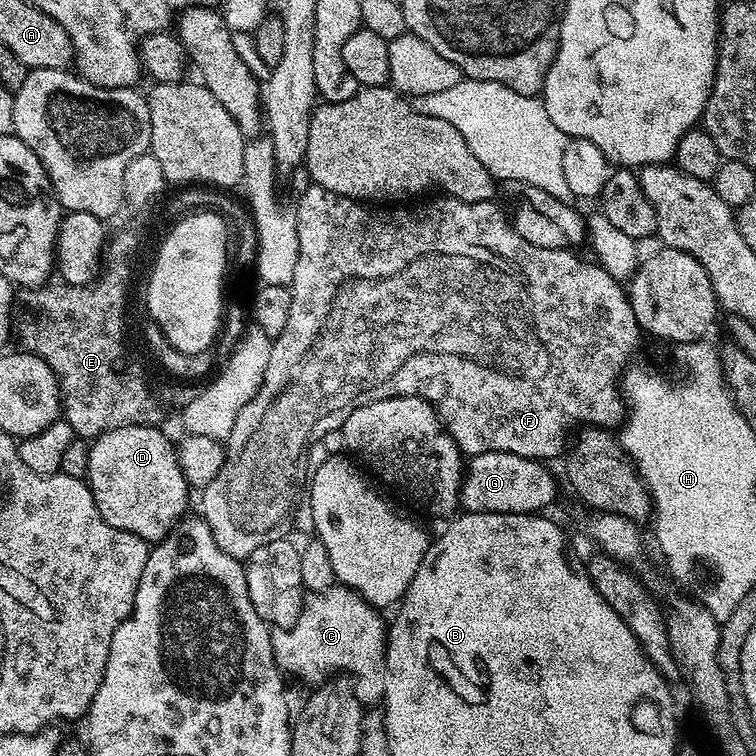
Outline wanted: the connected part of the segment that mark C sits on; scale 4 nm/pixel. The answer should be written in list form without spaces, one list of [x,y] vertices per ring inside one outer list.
[[[337,582],[321,592],[309,592],[298,622],[290,629],[272,632],[276,667],[285,674],[301,676],[308,686],[319,686],[333,674],[347,674],[355,683],[361,705],[379,705],[388,681],[384,661],[388,629],[380,616],[383,615],[345,584]]]

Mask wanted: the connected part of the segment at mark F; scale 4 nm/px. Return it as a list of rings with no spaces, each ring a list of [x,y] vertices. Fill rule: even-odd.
[[[309,183],[309,184],[308,184],[308,185],[307,185],[307,187],[308,187],[308,189],[306,189],[306,190],[305,190],[305,192],[304,192],[304,193],[302,193],[302,194],[301,194],[301,196],[300,196],[300,201],[298,201],[298,202],[297,202],[297,204],[296,204],[296,208],[295,208],[295,207],[294,207],[294,215],[295,215],[295,217],[296,217],[296,222],[297,222],[297,232],[298,232],[298,262],[297,262],[297,266],[296,266],[296,267],[295,267],[295,269],[294,269],[294,276],[293,276],[293,280],[292,280],[292,283],[291,283],[291,285],[290,285],[290,289],[291,289],[291,294],[292,294],[292,297],[291,297],[291,298],[290,298],[290,316],[289,316],[289,318],[288,318],[288,319],[287,319],[287,323],[286,323],[286,328],[285,328],[285,330],[283,330],[283,332],[282,332],[282,334],[279,334],[279,335],[278,335],[278,337],[276,337],[276,339],[273,339],[273,341],[272,341],[272,349],[271,349],[271,350],[270,350],[270,366],[266,366],[266,374],[265,374],[265,375],[264,375],[264,381],[263,381],[263,382],[262,382],[262,386],[261,386],[261,387],[260,387],[260,389],[259,389],[259,390],[258,390],[258,394],[254,394],[254,398],[250,398],[250,402],[246,402],[246,406],[242,406],[242,414],[238,414],[238,422],[234,422],[234,430],[233,430],[233,431],[232,431],[232,433],[231,433],[231,434],[229,434],[229,436],[228,436],[228,439],[227,439],[227,441],[226,441],[226,455],[225,455],[225,458],[224,458],[224,461],[223,461],[223,462],[222,462],[222,470],[218,470],[218,474],[214,474],[214,482],[210,482],[210,483],[209,483],[209,484],[207,484],[207,486],[205,486],[205,488],[203,488],[203,489],[202,489],[202,491],[201,491],[201,492],[200,492],[200,493],[199,493],[199,496],[200,496],[200,508],[198,508],[198,512],[199,512],[199,515],[201,515],[201,516],[203,516],[203,518],[204,518],[204,521],[205,521],[205,522],[206,522],[206,523],[207,523],[207,524],[208,524],[208,525],[209,525],[209,526],[210,526],[210,530],[211,530],[211,531],[212,531],[212,533],[213,533],[213,534],[214,534],[214,542],[218,542],[218,546],[222,546],[222,550],[226,550],[226,554],[230,554],[230,555],[231,555],[231,556],[232,556],[232,557],[234,557],[234,559],[235,559],[235,560],[238,560],[238,561],[241,561],[241,562],[244,562],[244,561],[247,561],[247,558],[248,558],[248,556],[249,556],[249,555],[250,555],[250,554],[254,554],[254,550],[258,550],[258,546],[266,546],[266,542],[274,542],[274,541],[275,541],[275,540],[283,540],[283,539],[285,539],[285,537],[287,537],[287,536],[288,536],[288,535],[289,535],[289,533],[288,533],[288,526],[289,526],[289,530],[290,530],[290,525],[291,525],[291,524],[292,524],[292,523],[293,523],[293,520],[294,520],[294,513],[295,513],[295,511],[296,511],[296,509],[297,509],[297,507],[298,507],[298,505],[299,505],[299,504],[300,504],[300,503],[301,503],[301,500],[302,500],[302,497],[303,497],[303,496],[304,496],[304,495],[305,495],[305,492],[306,492],[306,485],[307,485],[307,484],[308,484],[308,483],[309,483],[309,480],[310,480],[310,477],[309,477],[309,476],[308,476],[308,474],[307,474],[307,470],[306,470],[306,464],[307,464],[307,454],[308,454],[308,452],[309,452],[309,450],[311,450],[311,446],[312,446],[312,444],[313,444],[313,441],[315,441],[315,440],[316,440],[316,439],[317,439],[317,438],[328,438],[328,435],[330,435],[330,434],[331,434],[331,432],[336,432],[336,433],[339,433],[339,432],[340,432],[340,431],[341,431],[341,429],[343,429],[343,427],[344,427],[344,423],[345,423],[345,422],[346,422],[346,418],[350,418],[350,414],[354,414],[354,410],[358,410],[358,406],[366,406],[366,405],[367,405],[367,404],[373,404],[373,403],[374,403],[374,402],[382,402],[382,401],[383,401],[383,400],[385,400],[385,399],[386,399],[386,398],[394,398],[394,397],[395,397],[395,396],[414,396],[414,395],[418,395],[418,396],[423,396],[423,397],[424,397],[424,399],[425,399],[425,400],[428,400],[428,401],[430,401],[430,402],[431,402],[431,403],[432,403],[432,405],[434,405],[434,407],[435,407],[435,409],[436,409],[436,415],[437,415],[437,416],[439,416],[439,417],[440,417],[440,419],[441,419],[441,421],[442,421],[442,424],[443,424],[443,427],[444,427],[444,428],[445,428],[445,429],[446,429],[446,432],[447,432],[447,435],[449,435],[449,436],[453,436],[453,438],[454,438],[454,439],[456,439],[456,444],[457,444],[457,446],[459,446],[459,448],[460,448],[460,451],[461,451],[461,452],[463,452],[463,453],[464,453],[464,455],[465,455],[465,457],[468,457],[468,458],[471,458],[471,457],[474,457],[474,456],[477,456],[477,455],[478,455],[478,454],[482,454],[482,453],[483,453],[483,452],[509,452],[509,453],[510,453],[510,454],[518,454],[518,455],[519,455],[519,456],[525,456],[525,457],[526,457],[526,458],[530,458],[530,459],[531,459],[531,460],[539,460],[539,461],[541,461],[541,462],[552,462],[552,459],[554,459],[554,458],[555,458],[555,456],[560,456],[560,457],[563,457],[563,456],[564,456],[564,455],[565,455],[565,452],[566,452],[566,445],[567,445],[567,444],[568,444],[568,443],[569,443],[569,440],[570,440],[570,433],[571,433],[571,432],[572,432],[572,431],[573,431],[573,430],[576,430],[576,429],[579,429],[579,428],[580,428],[580,427],[581,427],[581,426],[591,426],[591,427],[594,427],[594,428],[603,428],[603,429],[605,429],[605,430],[612,430],[612,429],[615,429],[615,428],[616,428],[616,427],[617,427],[617,426],[620,426],[620,425],[623,425],[623,423],[624,423],[624,421],[625,421],[625,419],[626,419],[626,401],[625,401],[625,399],[624,399],[624,397],[623,397],[623,395],[622,395],[622,388],[621,388],[621,385],[620,385],[620,383],[621,383],[621,380],[622,380],[622,377],[623,377],[623,375],[624,375],[624,370],[625,370],[625,368],[627,368],[627,367],[628,367],[628,365],[629,365],[629,364],[631,364],[631,363],[633,363],[633,360],[634,360],[634,357],[635,357],[635,356],[632,356],[632,355],[634,355],[634,354],[635,354],[635,352],[636,352],[636,351],[638,351],[638,350],[639,350],[639,348],[640,348],[640,339],[642,339],[642,333],[641,333],[641,330],[640,330],[640,323],[639,323],[639,322],[638,322],[638,318],[634,318],[634,310],[633,310],[633,309],[632,309],[632,303],[630,303],[630,302],[629,302],[629,300],[628,300],[628,293],[627,293],[627,291],[626,291],[626,290],[625,290],[625,287],[624,287],[624,286],[623,286],[623,285],[622,285],[622,284],[621,284],[621,281],[618,281],[618,280],[616,280],[616,279],[615,279],[615,278],[614,278],[614,277],[613,277],[613,276],[612,276],[612,275],[611,275],[611,274],[609,274],[609,273],[608,273],[608,271],[606,271],[606,270],[605,270],[605,268],[601,268],[601,267],[600,267],[600,265],[599,265],[599,264],[597,264],[597,263],[595,263],[595,262],[589,262],[589,264],[583,264],[583,262],[582,262],[582,261],[580,261],[580,260],[579,260],[579,258],[578,258],[578,257],[576,257],[576,256],[575,256],[575,255],[576,255],[576,254],[577,254],[577,253],[576,253],[576,252],[575,252],[575,251],[572,251],[572,250],[569,250],[569,249],[567,249],[567,248],[559,248],[559,249],[558,249],[558,250],[546,250],[546,249],[545,249],[545,248],[543,248],[543,247],[542,247],[542,246],[530,246],[530,242],[526,242],[526,238],[522,238],[522,234],[518,234],[518,230],[514,230],[514,226],[513,226],[513,225],[512,225],[512,222],[511,222],[511,219],[510,219],[510,216],[509,216],[509,213],[508,213],[508,212],[507,212],[507,211],[505,211],[505,209],[504,209],[504,208],[503,208],[503,207],[501,207],[501,208],[502,208],[502,209],[500,209],[500,208],[499,208],[499,206],[498,206],[498,205],[499,205],[499,203],[497,203],[497,201],[496,201],[496,200],[487,200],[487,201],[486,201],[486,202],[474,202],[474,203],[473,203],[473,204],[471,204],[471,203],[470,203],[470,202],[462,202],[462,201],[461,201],[461,200],[454,200],[454,199],[451,199],[451,198],[436,198],[436,201],[434,201],[434,202],[433,202],[433,204],[420,204],[420,205],[418,205],[418,206],[417,206],[417,208],[408,208],[408,207],[412,207],[412,206],[396,206],[396,207],[392,207],[392,206],[365,206],[365,205],[364,205],[364,204],[363,204],[363,203],[361,203],[361,201],[359,201],[359,200],[352,200],[352,199],[351,199],[351,198],[349,198],[349,197],[348,197],[348,196],[343,196],[343,195],[342,195],[342,194],[334,194],[334,190],[326,190],[326,189],[325,189],[325,188],[323,188],[323,187],[322,187],[322,186],[318,186],[318,185],[317,185],[317,184],[314,184],[314,183]],[[440,356],[464,356],[464,360],[472,360],[472,372],[440,372],[440,368],[444,368],[444,364],[440,364]]]

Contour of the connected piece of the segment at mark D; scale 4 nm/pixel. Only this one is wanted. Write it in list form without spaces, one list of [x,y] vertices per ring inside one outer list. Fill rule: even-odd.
[[[121,424],[95,437],[90,444],[90,466],[86,477],[87,486],[94,494],[94,502],[98,506],[98,514],[102,514],[110,526],[138,534],[138,538],[149,542],[163,540],[164,535],[189,511],[190,486],[176,457],[177,445],[171,444],[167,434],[160,430],[151,424]]]

